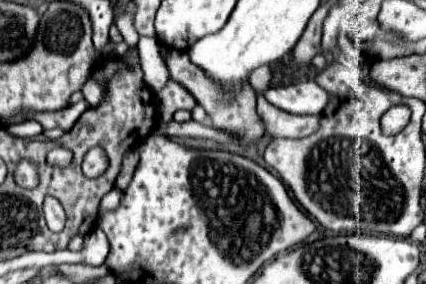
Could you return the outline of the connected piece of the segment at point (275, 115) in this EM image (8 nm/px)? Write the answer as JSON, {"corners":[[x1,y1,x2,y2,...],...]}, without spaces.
{"corners":[[264,94,258,96,258,116,262,124,266,124,266,134,272,138,304,138,318,130,320,116,296,116,278,110,270,102,266,102]]}

